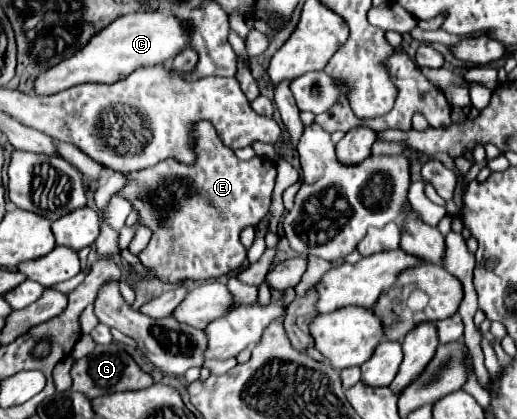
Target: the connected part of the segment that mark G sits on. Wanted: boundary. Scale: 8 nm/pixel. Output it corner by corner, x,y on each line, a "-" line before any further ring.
112,341
110,345
96,345
94,351
82,359
78,359
72,367
72,389
84,393
88,399
100,397
100,395
110,395
116,391
130,391
130,389
146,389
154,383
154,379
144,373
138,363
126,353
126,349

